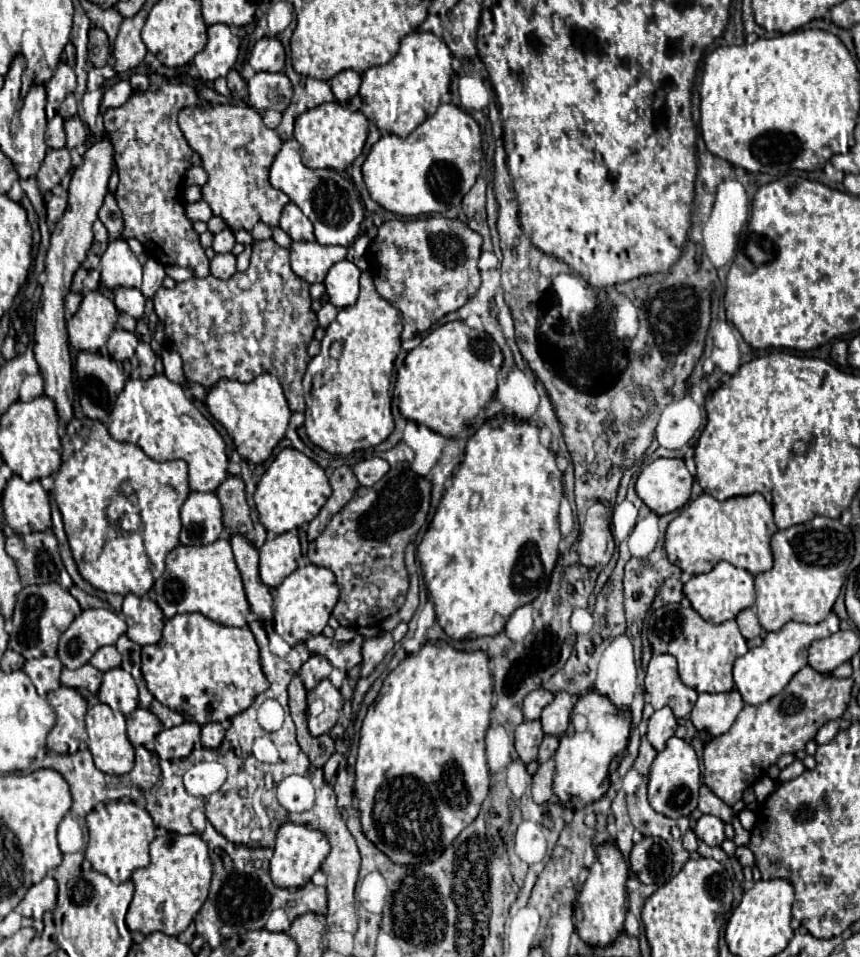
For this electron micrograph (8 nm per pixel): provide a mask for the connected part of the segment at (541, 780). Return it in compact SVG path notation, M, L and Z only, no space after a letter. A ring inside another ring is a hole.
M549 759L539 765L537 773L533 775L533 785L531 785L531 795L535 803L545 803L551 799L551 783L555 775L555 761Z

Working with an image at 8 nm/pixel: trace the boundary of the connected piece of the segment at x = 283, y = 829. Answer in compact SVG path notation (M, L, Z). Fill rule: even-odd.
M287 821L277 831L275 853L271 859L271 879L277 887L287 887L287 889L301 887L321 867L327 855L329 855L329 841L321 831L311 829L307 825L297 825L297 823Z

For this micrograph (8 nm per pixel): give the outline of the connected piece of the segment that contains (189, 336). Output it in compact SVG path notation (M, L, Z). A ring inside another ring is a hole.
M273 239L255 241L251 265L245 273L235 273L231 279L223 281L213 275L205 279L189 279L177 283L173 289L161 287L153 297L155 313L165 323L167 347L181 353L185 375L191 383L199 383L205 389L211 389L219 383L219 379L233 379L241 383L249 383L263 373L275 375L289 401L291 411L305 411L303 387L301 381L305 377L305 369L309 363L307 345L313 339L313 331L317 329L317 315L311 311L309 283L299 279L289 267L289 251L279 247Z

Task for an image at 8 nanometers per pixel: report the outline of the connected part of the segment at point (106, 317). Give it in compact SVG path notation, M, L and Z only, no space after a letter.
M99 291L85 293L77 313L67 321L69 343L79 351L99 351L115 329L117 317L119 311L111 299Z

